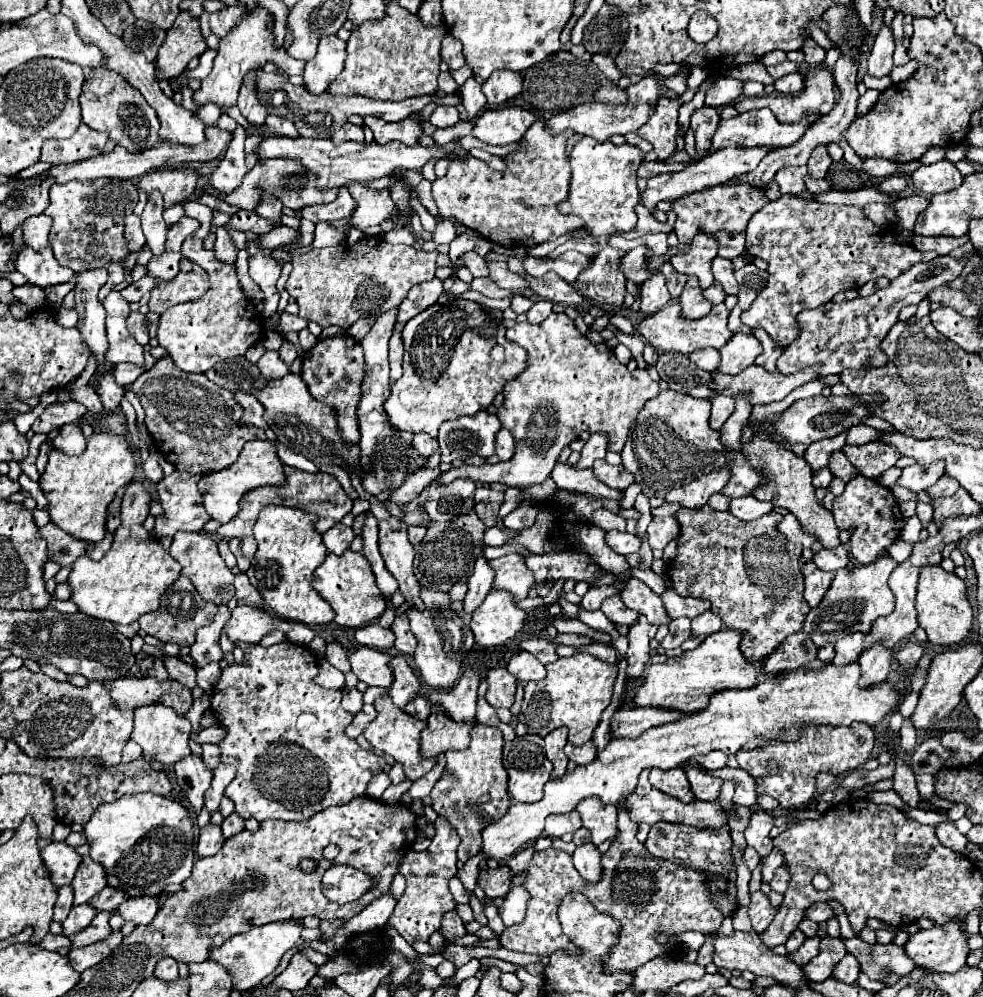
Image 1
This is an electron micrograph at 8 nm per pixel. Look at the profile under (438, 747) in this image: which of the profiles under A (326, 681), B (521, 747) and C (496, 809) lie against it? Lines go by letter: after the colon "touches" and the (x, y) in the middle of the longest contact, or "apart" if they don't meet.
A: apart
B: apart
C: touches (468, 744)

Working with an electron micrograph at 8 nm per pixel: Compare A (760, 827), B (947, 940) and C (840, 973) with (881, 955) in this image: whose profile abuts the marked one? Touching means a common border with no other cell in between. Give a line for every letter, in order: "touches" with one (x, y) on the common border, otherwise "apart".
A: apart
B: touches (909, 956)
C: touches (856, 959)

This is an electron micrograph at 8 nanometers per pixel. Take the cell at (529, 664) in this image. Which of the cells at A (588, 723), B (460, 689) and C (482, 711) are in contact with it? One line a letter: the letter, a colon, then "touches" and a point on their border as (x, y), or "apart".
A: touches (539, 679)
B: apart
C: apart

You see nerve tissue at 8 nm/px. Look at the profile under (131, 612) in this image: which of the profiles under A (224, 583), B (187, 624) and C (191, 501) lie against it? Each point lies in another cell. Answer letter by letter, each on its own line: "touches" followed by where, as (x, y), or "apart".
A: touches (175, 560)
B: touches (160, 598)
C: touches (154, 538)

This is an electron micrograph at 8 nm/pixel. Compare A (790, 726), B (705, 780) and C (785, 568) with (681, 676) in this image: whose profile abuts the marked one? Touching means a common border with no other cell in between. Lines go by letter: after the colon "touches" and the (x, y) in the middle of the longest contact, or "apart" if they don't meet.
A: touches (723, 690)
B: apart
C: touches (739, 645)

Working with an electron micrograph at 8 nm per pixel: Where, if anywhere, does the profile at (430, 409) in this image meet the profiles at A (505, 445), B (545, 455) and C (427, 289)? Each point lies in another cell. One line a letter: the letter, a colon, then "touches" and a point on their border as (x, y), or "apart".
A: apart
B: touches (526, 357)
C: touches (421, 312)

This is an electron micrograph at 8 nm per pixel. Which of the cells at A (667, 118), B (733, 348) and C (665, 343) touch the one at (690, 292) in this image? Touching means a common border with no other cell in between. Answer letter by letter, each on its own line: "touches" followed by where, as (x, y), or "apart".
A: apart
B: apart
C: touches (692, 318)

